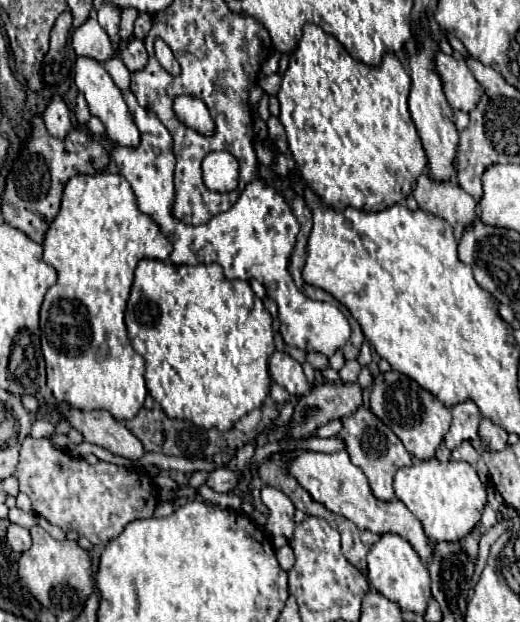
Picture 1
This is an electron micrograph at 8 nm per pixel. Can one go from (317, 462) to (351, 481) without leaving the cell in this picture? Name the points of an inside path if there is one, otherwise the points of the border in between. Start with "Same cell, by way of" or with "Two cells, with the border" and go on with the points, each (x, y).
Same cell, by way of (339, 473)

